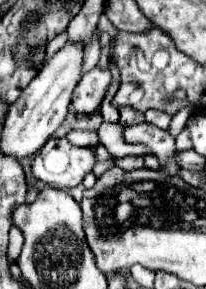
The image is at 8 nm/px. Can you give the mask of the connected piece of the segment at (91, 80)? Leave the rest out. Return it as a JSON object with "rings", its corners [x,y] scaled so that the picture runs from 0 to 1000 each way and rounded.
{"rings":[[[451,235],[442,249],[422,249],[383,298],[364,304],[354,318],[354,339],[345,339],[345,360],[364,374],[364,388],[461,388],[490,353],[510,346],[510,325],[529,311],[549,284],[549,263],[539,263],[539,242],[529,235]]]}

